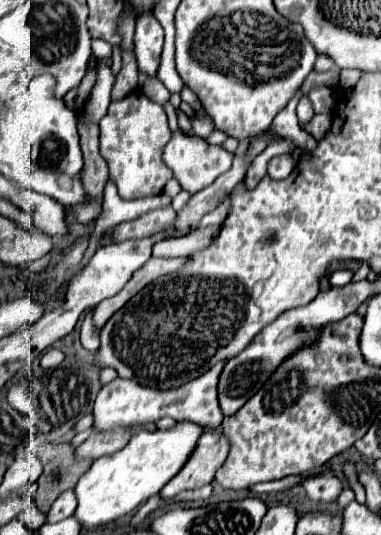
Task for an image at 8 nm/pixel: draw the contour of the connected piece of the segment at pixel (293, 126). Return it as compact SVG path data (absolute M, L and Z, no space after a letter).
M302 86L298 88L295 96L287 106L275 116L271 126L266 131L267 133L273 131L284 138L290 138L298 147L313 151L317 147L318 142L301 128L296 114L297 104L302 97L301 90Z

